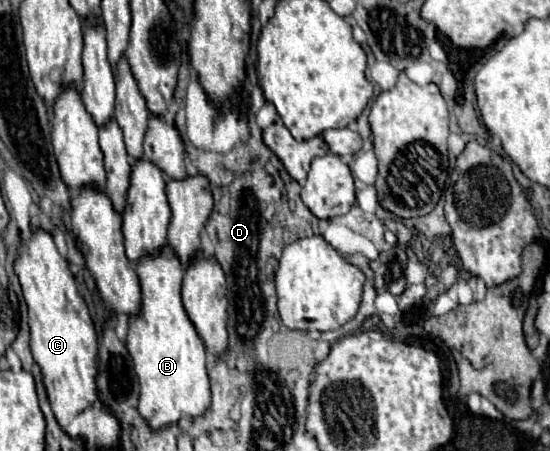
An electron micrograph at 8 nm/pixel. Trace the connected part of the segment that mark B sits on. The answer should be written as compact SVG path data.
M164 245L154 257L136 263L136 275L142 287L142 313L128 319L126 347L130 351L134 371L140 379L138 413L156 431L178 425L182 419L196 419L210 407L210 385L206 373L206 349L188 319L180 285L184 267Z

